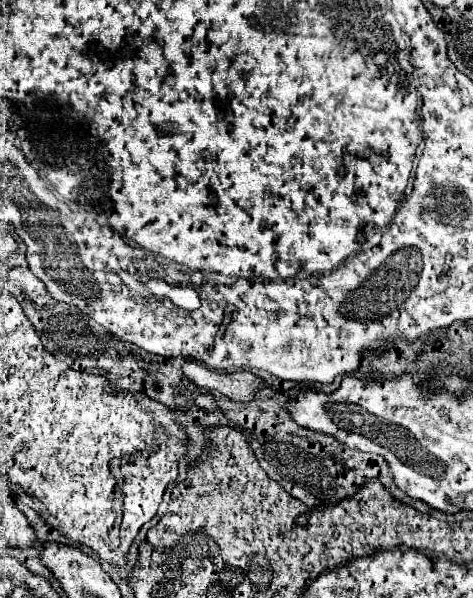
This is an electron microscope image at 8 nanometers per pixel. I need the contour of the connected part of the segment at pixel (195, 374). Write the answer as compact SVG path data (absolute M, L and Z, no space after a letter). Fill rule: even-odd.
M184 361L182 373L192 383L196 383L202 388L218 390L226 397L241 403L254 401L258 391L266 385L262 377L256 377L250 371L220 373L220 371L208 369L196 361Z

